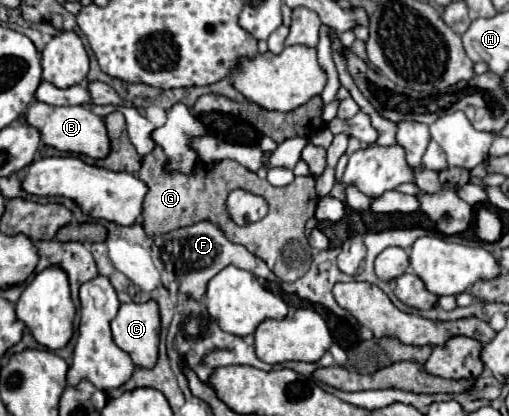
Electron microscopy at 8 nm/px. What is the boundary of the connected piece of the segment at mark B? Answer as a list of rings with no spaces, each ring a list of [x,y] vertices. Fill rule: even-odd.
[[[35,102],[27,108],[27,122],[41,132],[41,140],[61,152],[85,154],[89,158],[105,158],[109,154],[109,138],[103,118],[95,116],[89,106],[49,106]]]

